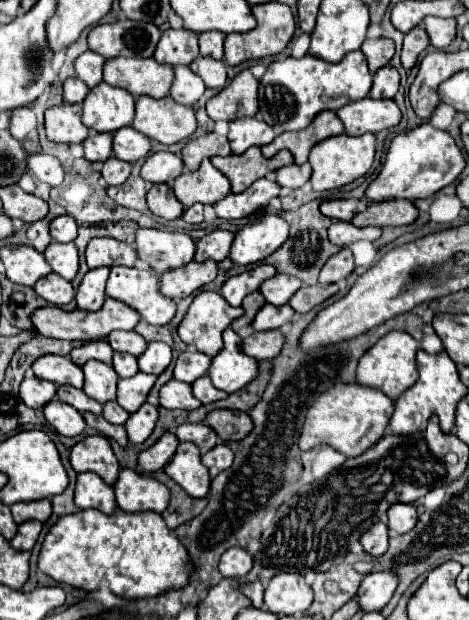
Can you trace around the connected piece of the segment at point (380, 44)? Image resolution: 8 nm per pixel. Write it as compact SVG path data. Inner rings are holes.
M367 38L361 46L361 52L367 56L369 72L375 74L379 68L383 68L391 62L391 58L395 54L395 44L389 38L377 38L377 40Z

